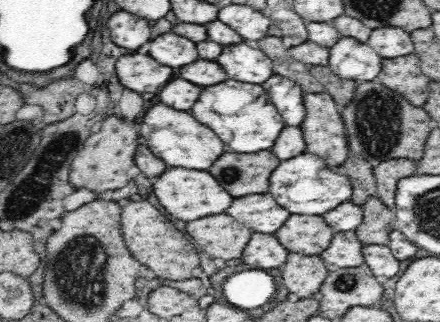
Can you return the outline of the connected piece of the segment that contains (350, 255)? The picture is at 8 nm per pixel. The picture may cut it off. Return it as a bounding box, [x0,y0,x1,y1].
[320,230,364,268]

